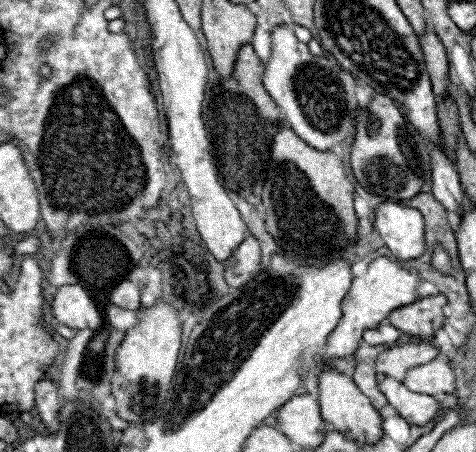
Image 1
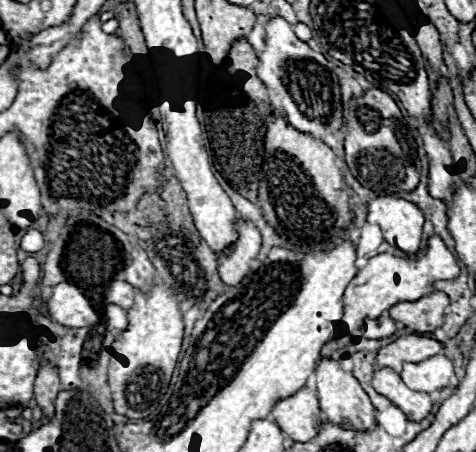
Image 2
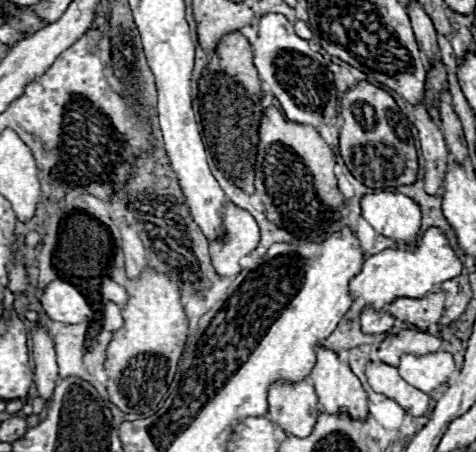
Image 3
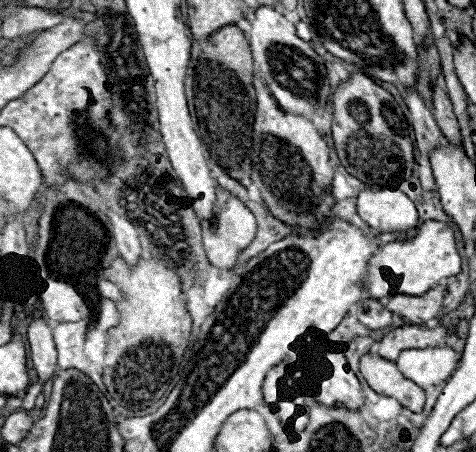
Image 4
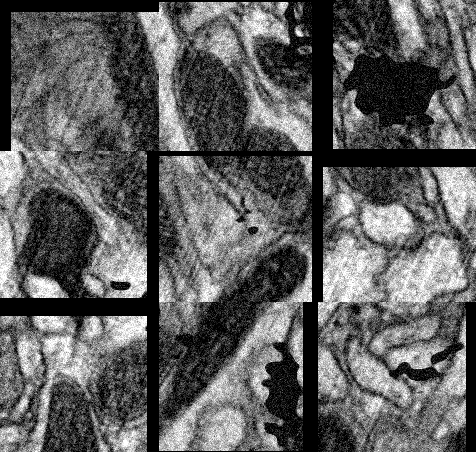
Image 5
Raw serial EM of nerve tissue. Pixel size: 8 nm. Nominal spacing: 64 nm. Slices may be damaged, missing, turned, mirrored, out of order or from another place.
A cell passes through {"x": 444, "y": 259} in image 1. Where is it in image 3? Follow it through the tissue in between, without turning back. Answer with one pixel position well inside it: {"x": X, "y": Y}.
{"x": 412, "y": 273}

